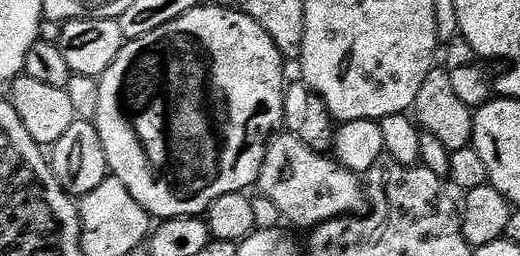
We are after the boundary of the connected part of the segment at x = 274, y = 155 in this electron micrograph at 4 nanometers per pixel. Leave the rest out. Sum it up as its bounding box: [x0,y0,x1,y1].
[258,131,366,231]

